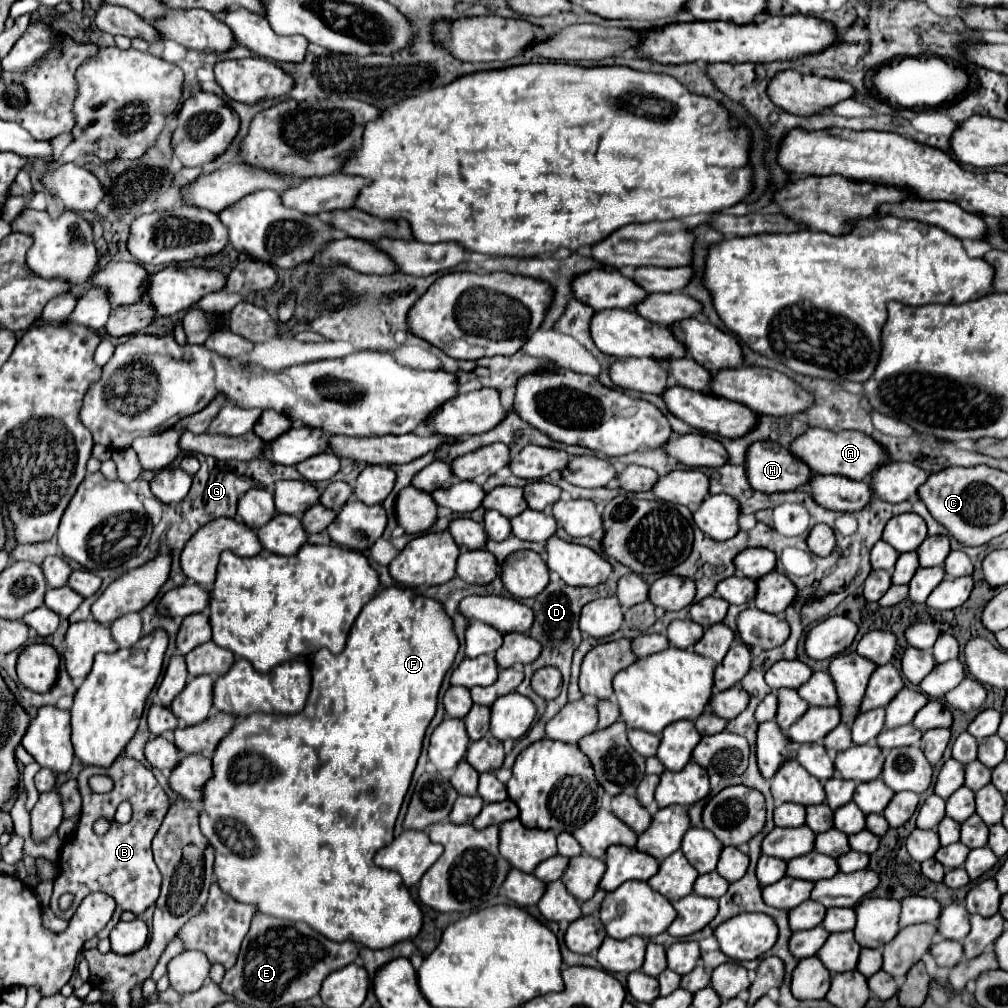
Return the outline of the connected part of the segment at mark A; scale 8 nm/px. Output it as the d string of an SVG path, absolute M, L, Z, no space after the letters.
M809 428L803 436L797 436L789 444L789 452L797 458L803 460L811 472L815 474L841 474L851 480L863 480L867 478L881 462L887 462L887 452L879 448L867 434L855 432L855 430L843 430L843 432L831 432L831 430L821 430L821 428Z

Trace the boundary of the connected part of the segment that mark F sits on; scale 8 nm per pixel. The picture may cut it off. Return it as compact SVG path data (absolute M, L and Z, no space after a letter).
M385 588L381 590L357 616L345 650L341 654L331 654L329 650L319 650L313 656L311 666L311 692L307 698L305 708L299 714L293 716L279 716L279 714L251 714L231 728L231 732L219 742L213 754L213 776L203 786L203 810L199 814L199 826L203 836L209 840L209 846L215 852L215 864L213 874L215 882L223 892L233 896L239 902L257 904L261 906L263 914L285 918L285 920L297 920L307 922L311 928L321 932L323 936L335 940L335 942L361 942L363 946L371 950L387 948L395 942L409 940L417 936L423 924L423 916L419 906L411 900L409 890L403 886L401 876L383 870L373 864L373 856L379 848L387 846L393 840L393 826L399 814L399 808L403 804L403 798L407 794L413 770L417 766L417 758L421 754L423 736L425 730L435 716L437 710L437 692L443 682L443 676L451 668L455 654L459 650L457 636L453 632L451 618L445 614L439 602L431 598L423 598L419 594L413 594L411 590L403 588Z

